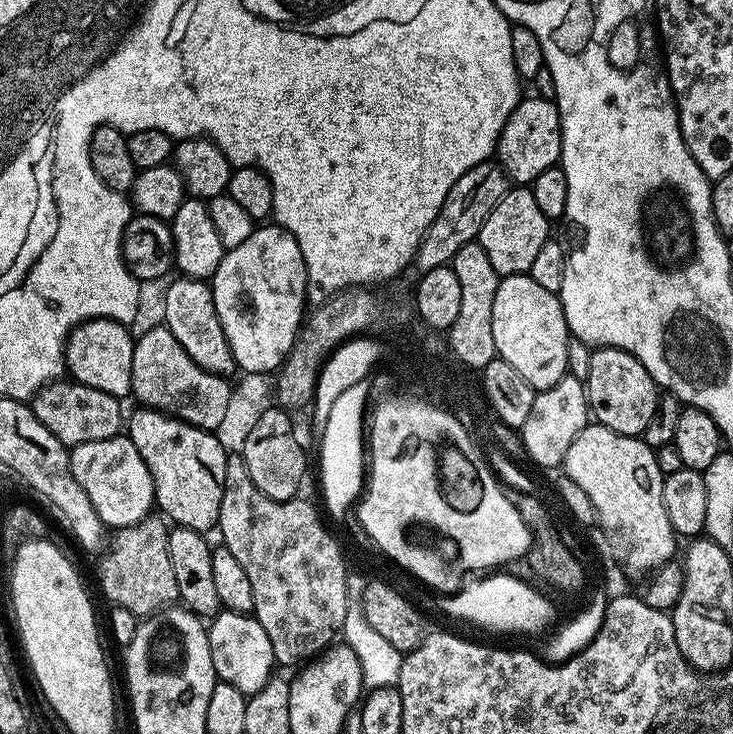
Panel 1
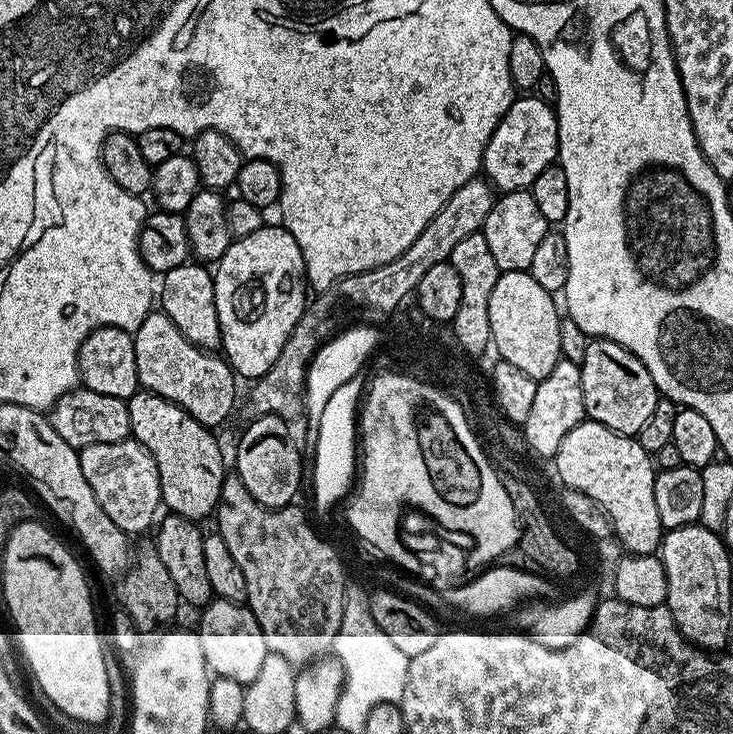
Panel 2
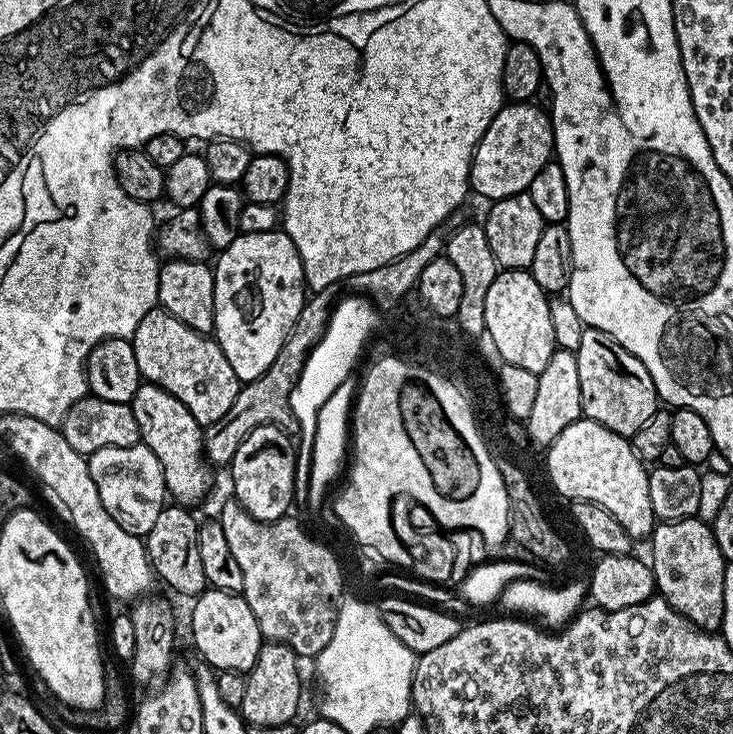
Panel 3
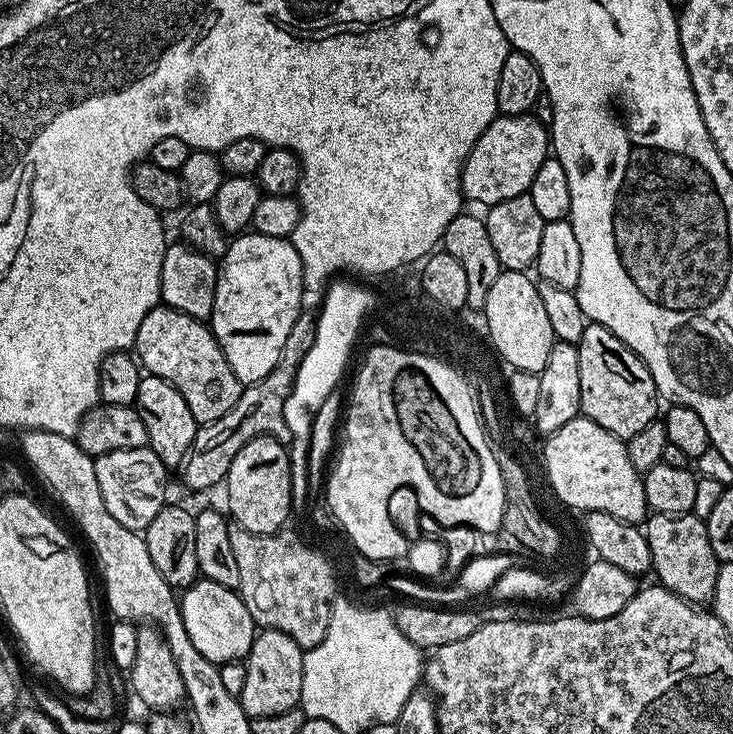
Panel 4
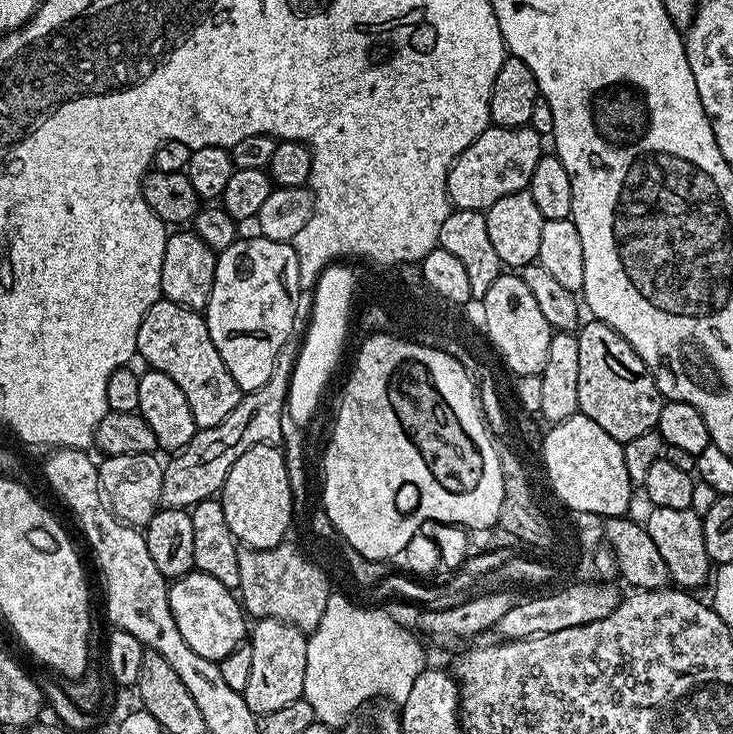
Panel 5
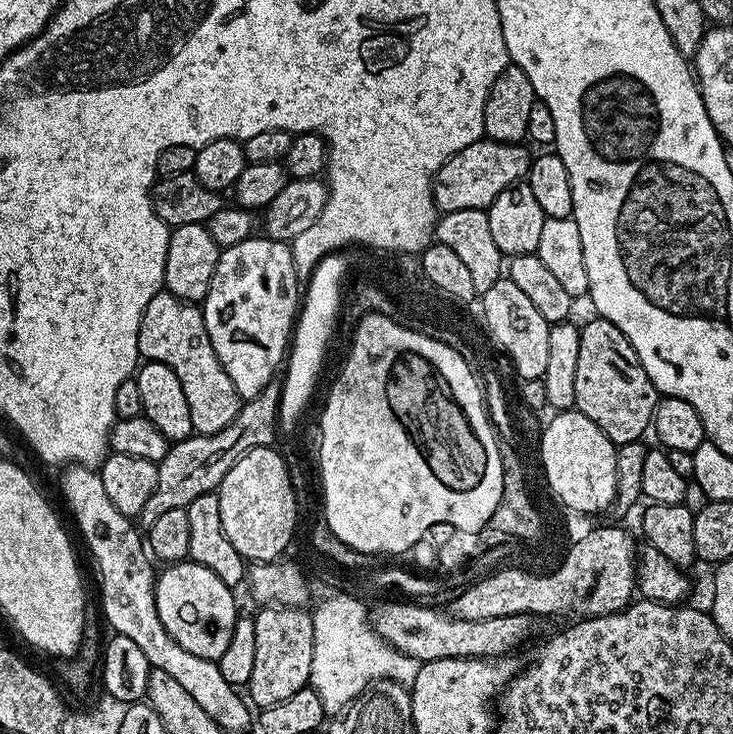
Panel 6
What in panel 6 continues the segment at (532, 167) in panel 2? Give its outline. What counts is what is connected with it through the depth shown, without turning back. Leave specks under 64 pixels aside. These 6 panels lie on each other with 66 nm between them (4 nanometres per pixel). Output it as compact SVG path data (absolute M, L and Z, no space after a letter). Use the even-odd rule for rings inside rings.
M482 138L466 150L458 150L441 166L432 181L432 197L441 213L454 210L487 209L512 184L521 183L527 177L530 155L523 143L503 144L497 140Z

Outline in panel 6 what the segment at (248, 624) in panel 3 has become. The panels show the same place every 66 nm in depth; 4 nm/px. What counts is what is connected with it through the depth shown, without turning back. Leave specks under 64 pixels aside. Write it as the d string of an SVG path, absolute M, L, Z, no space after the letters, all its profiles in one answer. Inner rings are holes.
M181 562L167 565L163 570L165 572L161 571L156 577L156 609L162 626L166 626L166 634L170 634L182 650L219 662L238 615L233 589L227 588L215 574L210 574L206 566Z

